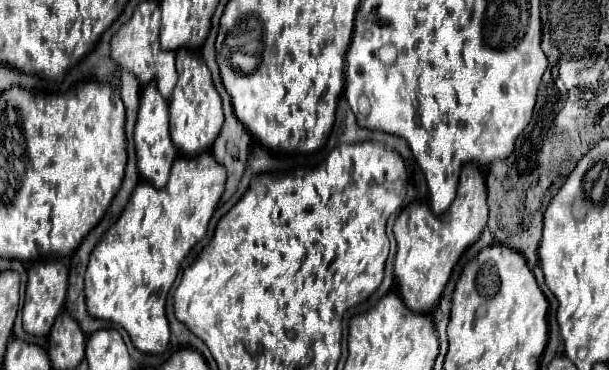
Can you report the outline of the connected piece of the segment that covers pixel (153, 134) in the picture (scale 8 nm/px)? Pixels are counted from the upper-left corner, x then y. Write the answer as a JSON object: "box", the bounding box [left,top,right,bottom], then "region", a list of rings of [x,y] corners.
{"box":[134,84,176,188],"region":[[[148,84],[142,90],[140,96],[140,110],[138,120],[134,128],[134,144],[136,144],[136,156],[138,156],[138,172],[144,180],[152,182],[156,188],[164,188],[168,184],[168,174],[172,168],[172,162],[176,158],[176,148],[170,140],[168,132],[168,102],[160,96],[156,84]]]}

